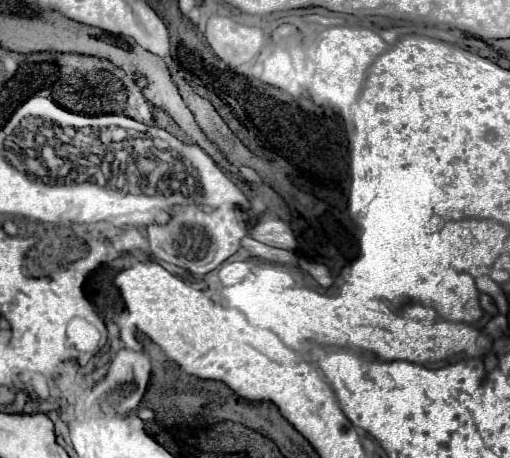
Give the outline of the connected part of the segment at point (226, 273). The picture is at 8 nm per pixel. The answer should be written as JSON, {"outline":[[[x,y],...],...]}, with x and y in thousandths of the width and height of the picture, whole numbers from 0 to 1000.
{"outline":[[[443,568],[443,572],[435,572],[431,585],[427,585],[427,607],[431,607],[431,616],[443,620],[443,624],[463,620],[463,616],[475,616],[486,598],[490,598],[490,581],[486,581],[482,572],[471,572],[471,568],[463,568],[463,572]]]}

